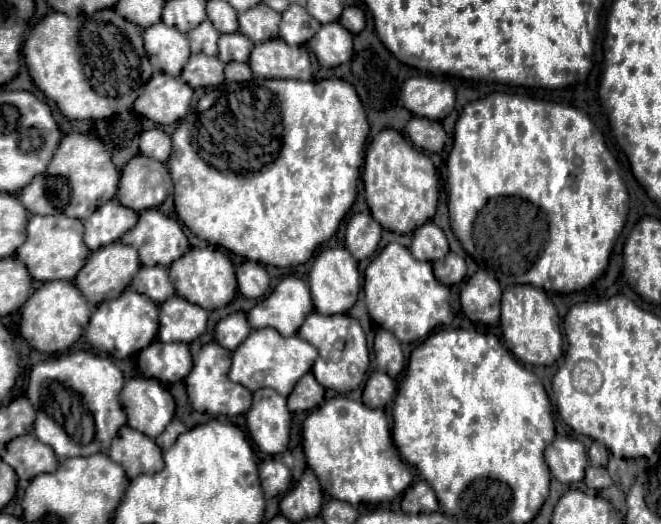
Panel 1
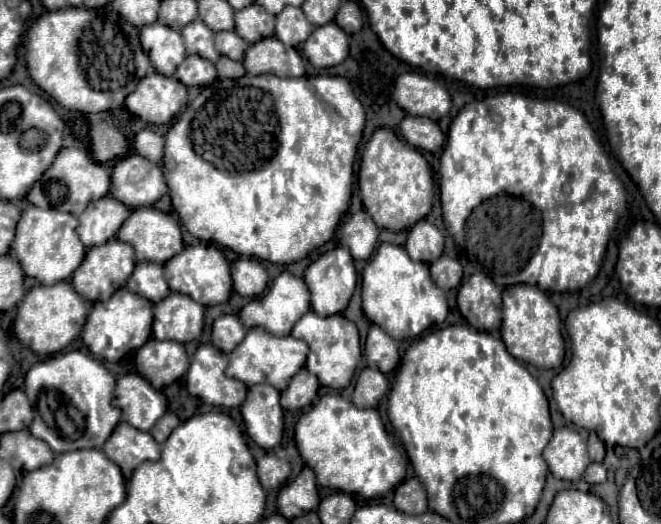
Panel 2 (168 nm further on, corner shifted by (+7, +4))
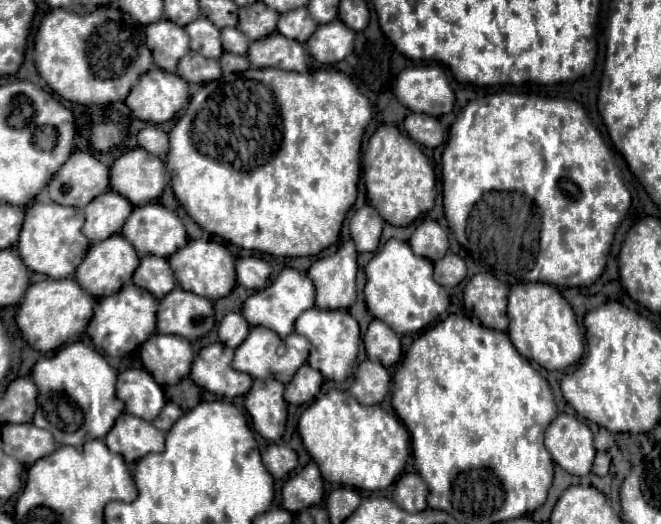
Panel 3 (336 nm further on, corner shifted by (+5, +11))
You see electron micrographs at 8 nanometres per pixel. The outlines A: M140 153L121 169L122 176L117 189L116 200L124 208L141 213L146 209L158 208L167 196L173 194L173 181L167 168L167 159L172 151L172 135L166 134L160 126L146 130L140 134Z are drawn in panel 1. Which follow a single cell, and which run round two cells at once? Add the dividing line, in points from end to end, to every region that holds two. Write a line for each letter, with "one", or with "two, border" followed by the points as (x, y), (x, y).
A: two, border (139, 153), (152, 157), (165, 163)

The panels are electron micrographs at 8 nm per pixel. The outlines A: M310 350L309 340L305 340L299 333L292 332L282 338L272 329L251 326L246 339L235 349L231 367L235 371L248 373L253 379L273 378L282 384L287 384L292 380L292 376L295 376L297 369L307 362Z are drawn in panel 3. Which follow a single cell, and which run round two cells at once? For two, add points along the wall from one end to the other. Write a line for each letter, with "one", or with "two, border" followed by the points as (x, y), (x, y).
A: one

